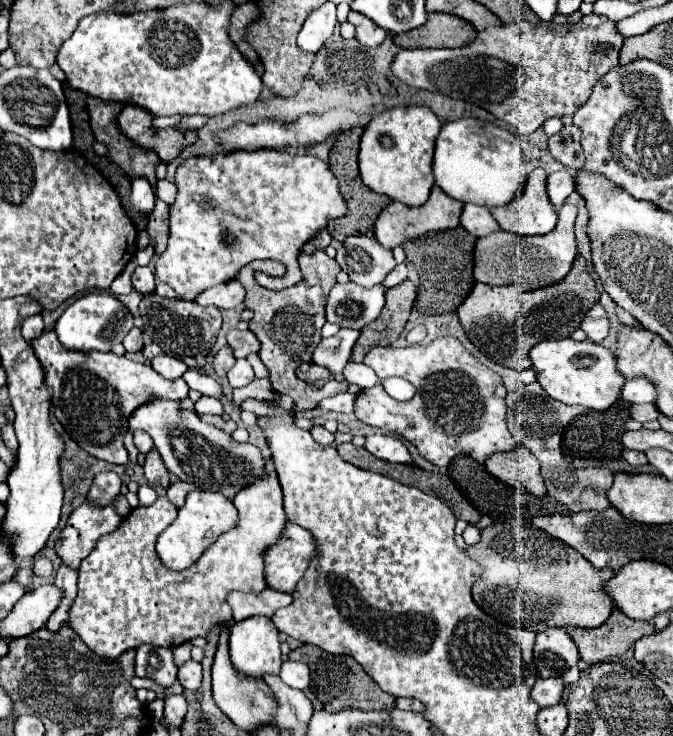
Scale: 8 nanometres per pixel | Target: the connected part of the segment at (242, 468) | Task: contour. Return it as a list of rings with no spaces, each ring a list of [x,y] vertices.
[[[152,400],[130,416],[132,430],[144,430],[152,436],[166,468],[180,480],[194,484],[198,490],[220,492],[234,498],[242,488],[266,476],[266,460],[254,444],[240,444],[230,434],[202,422],[192,410],[178,410],[178,402]]]

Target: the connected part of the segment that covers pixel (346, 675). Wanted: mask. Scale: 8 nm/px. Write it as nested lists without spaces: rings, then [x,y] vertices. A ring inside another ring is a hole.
[[[304,644],[296,650],[290,652],[290,660],[300,660],[310,668],[310,678],[312,678],[312,690],[316,698],[324,704],[328,712],[338,712],[344,708],[358,708],[358,710],[394,710],[394,702],[398,710],[414,710],[414,712],[424,712],[424,704],[420,700],[412,698],[394,698],[380,690],[380,686],[364,672],[364,668],[352,658],[352,656],[334,656],[328,654],[312,644]]]

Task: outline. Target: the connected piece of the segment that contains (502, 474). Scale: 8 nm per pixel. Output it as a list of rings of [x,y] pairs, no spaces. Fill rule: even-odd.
[[[524,446],[510,452],[496,452],[486,460],[486,470],[500,482],[526,488],[534,496],[544,496],[546,488],[540,476],[540,462]]]

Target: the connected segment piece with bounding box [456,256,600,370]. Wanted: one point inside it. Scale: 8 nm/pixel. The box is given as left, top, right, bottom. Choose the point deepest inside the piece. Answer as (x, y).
(503, 322)

